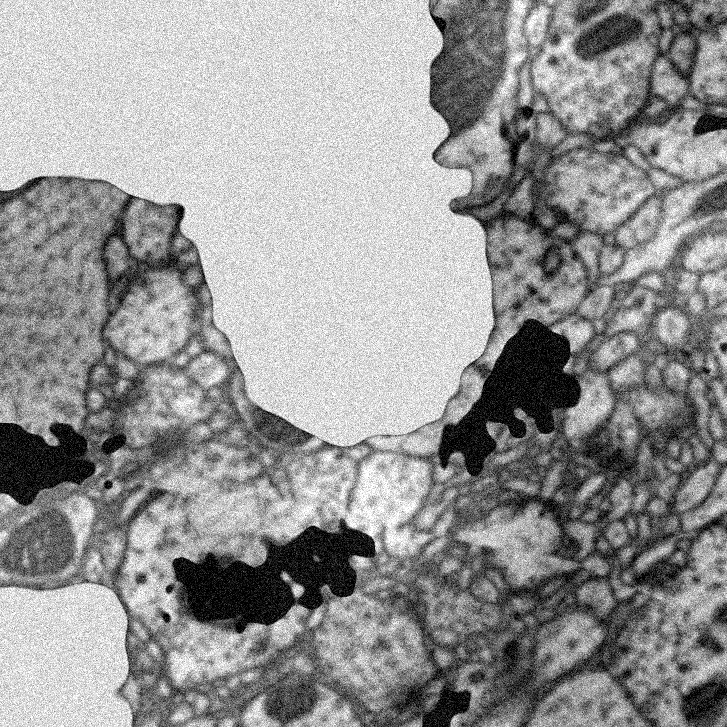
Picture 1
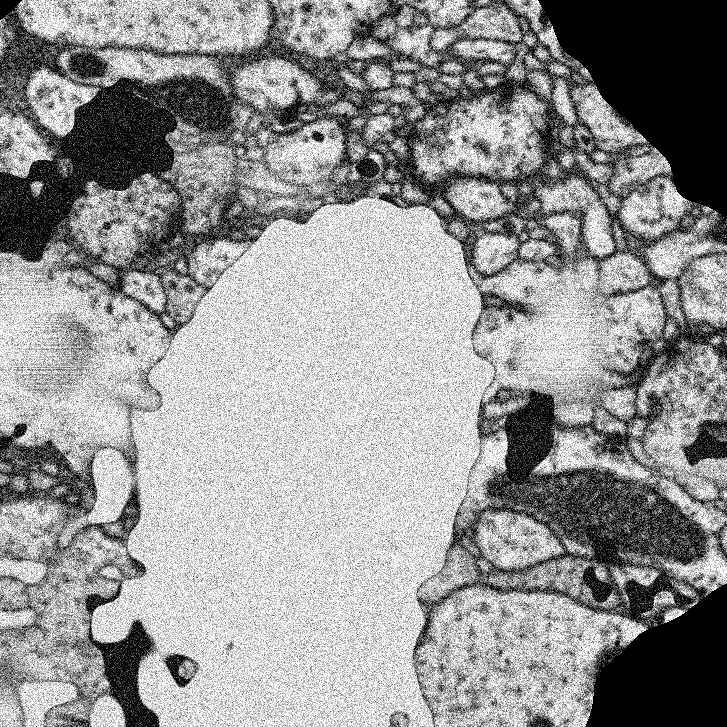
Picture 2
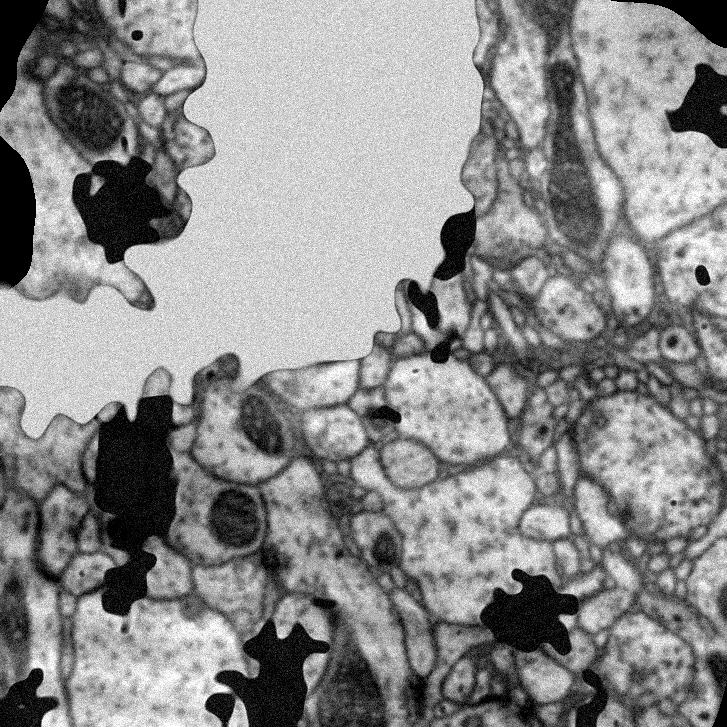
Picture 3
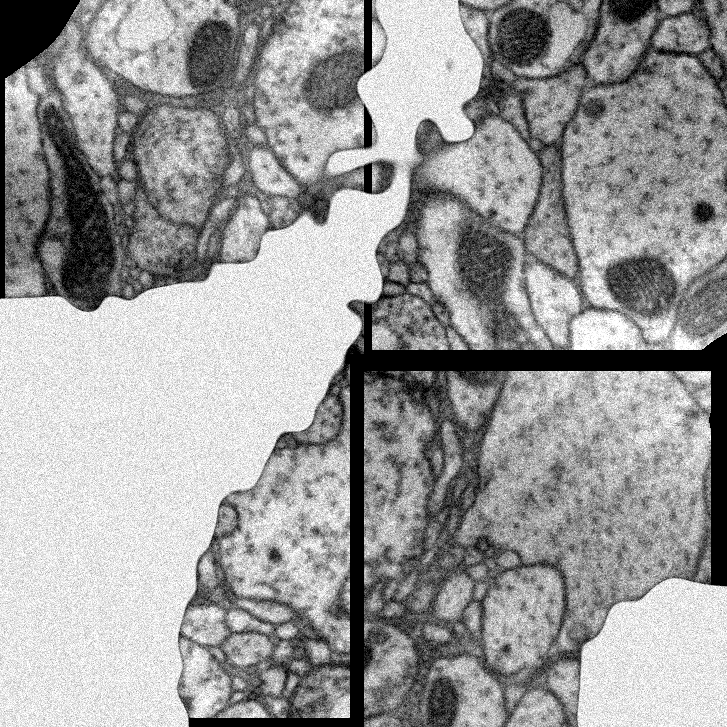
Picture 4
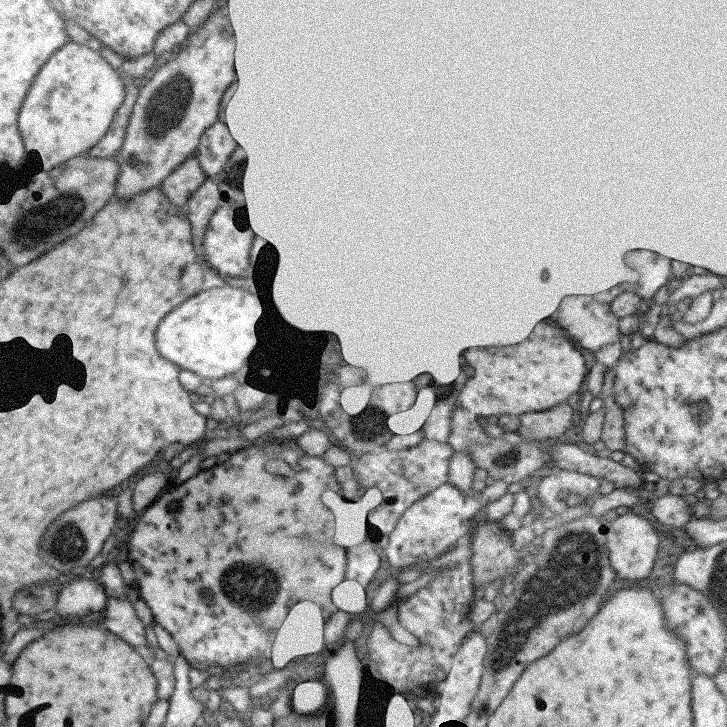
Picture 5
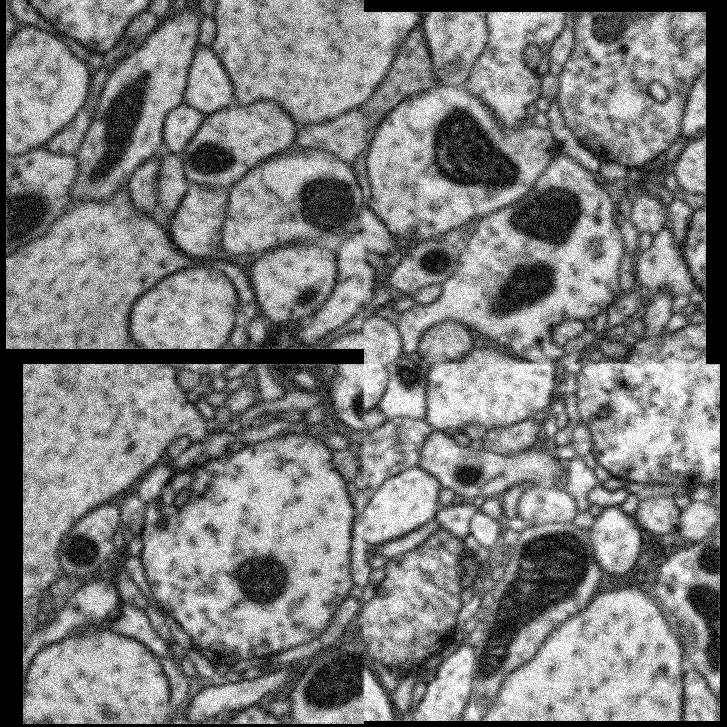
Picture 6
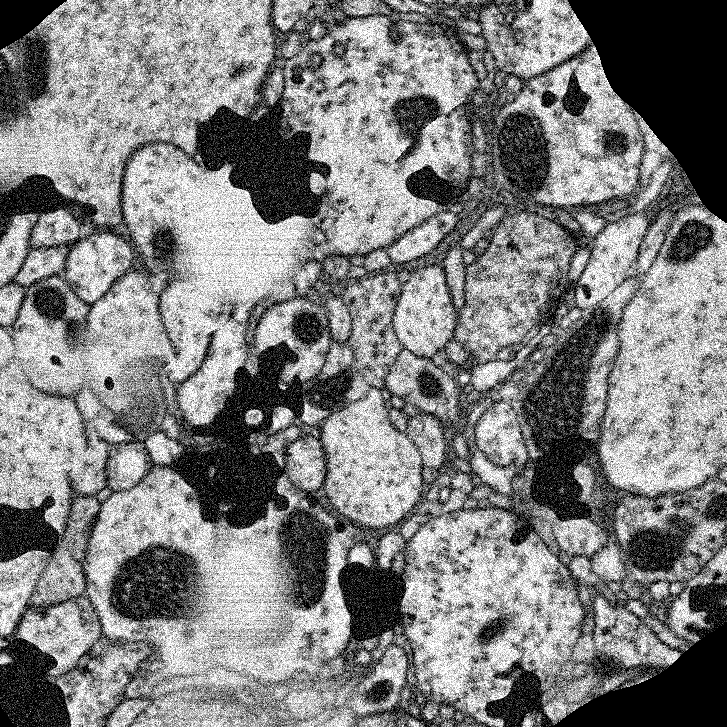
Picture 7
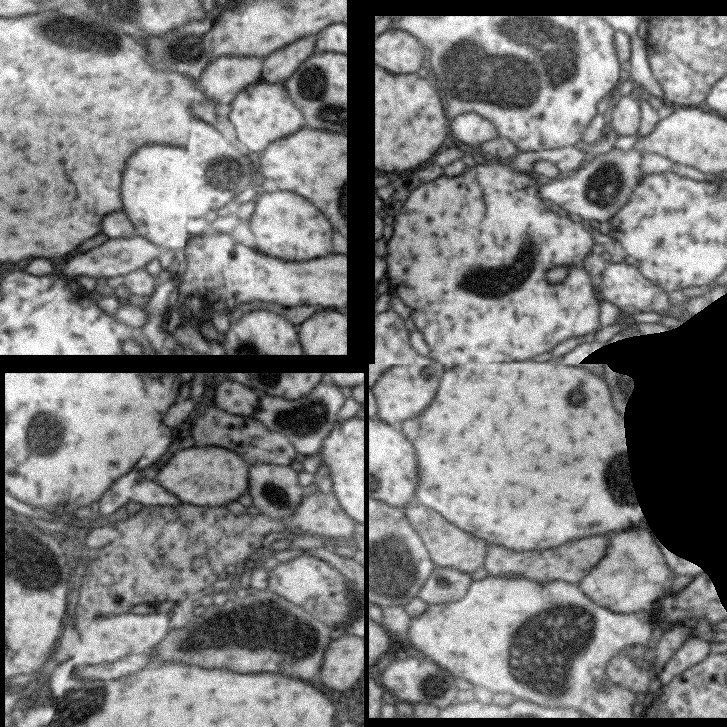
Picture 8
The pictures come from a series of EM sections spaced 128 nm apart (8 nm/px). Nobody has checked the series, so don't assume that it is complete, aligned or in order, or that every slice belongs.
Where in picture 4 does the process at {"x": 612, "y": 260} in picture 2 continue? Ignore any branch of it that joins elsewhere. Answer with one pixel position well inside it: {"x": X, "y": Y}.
{"x": 242, "y": 648}

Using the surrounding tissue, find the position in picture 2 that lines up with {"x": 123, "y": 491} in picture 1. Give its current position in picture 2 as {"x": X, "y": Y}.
{"x": 27, "y": 468}

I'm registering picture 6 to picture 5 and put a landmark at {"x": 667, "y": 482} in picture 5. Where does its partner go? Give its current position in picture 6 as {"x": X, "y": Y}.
{"x": 641, "y": 487}

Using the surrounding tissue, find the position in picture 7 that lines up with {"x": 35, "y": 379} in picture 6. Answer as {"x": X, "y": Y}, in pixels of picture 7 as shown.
{"x": 123, "y": 35}

